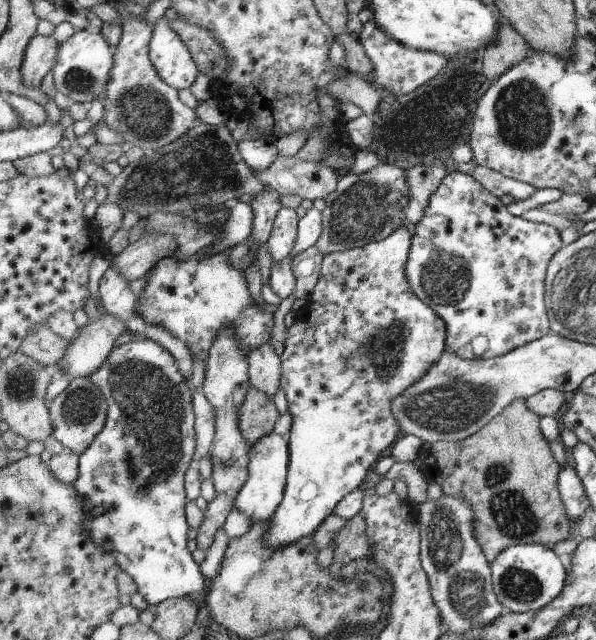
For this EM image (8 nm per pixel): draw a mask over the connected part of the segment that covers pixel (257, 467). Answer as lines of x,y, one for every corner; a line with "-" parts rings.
269,434
248,450
249,477
238,493
234,508
250,517
252,522
269,521
282,505
290,469
290,440
287,436

